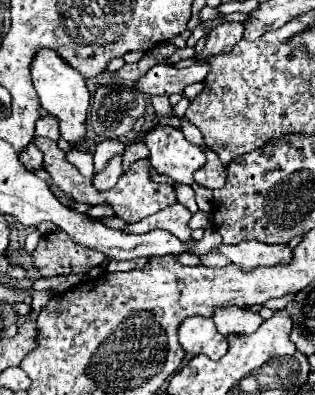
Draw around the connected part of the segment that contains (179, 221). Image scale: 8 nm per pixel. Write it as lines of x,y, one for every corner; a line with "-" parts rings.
174,204
136,224
128,224
122,230
128,234
144,234
144,232
152,232
158,228
158,230
172,232
178,240
184,242
184,240
190,240
190,234
192,234
192,230
188,228
190,218
192,218
192,214
182,204

